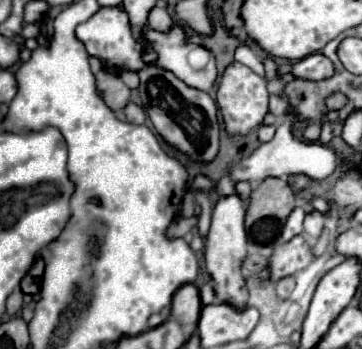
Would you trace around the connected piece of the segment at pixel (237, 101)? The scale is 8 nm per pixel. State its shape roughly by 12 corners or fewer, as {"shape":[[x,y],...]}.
{"shape":[[269,56],[259,76],[231,62],[217,88],[225,132],[247,136],[269,112]]}

